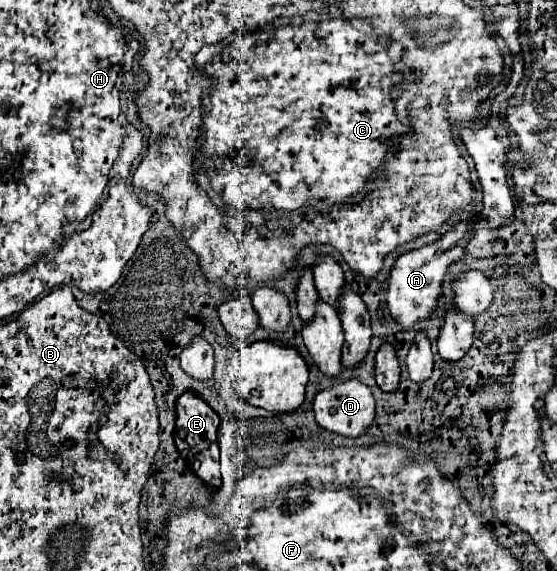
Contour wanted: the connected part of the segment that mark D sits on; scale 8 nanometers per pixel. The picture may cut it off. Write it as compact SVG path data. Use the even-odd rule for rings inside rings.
M350 378L350 380L344 380L340 384L334 384L332 388L320 390L312 402L318 426L332 430L332 432L338 432L338 434L348 436L348 438L356 438L356 436L366 432L366 428L374 420L374 406L376 404L374 404L370 388L366 384L362 384L358 378Z

